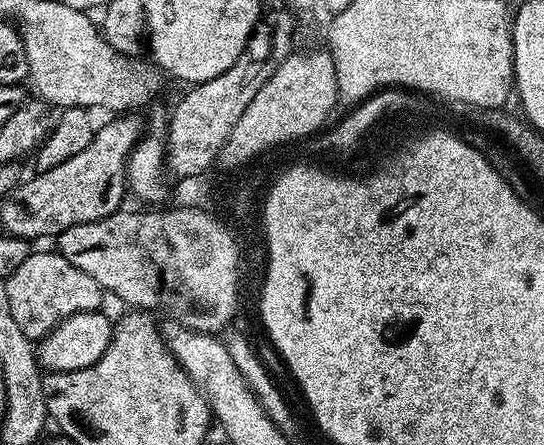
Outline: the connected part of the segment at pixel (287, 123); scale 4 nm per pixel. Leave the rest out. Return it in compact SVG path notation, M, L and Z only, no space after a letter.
M322 50L303 51L300 55L299 52L292 53L277 73L261 85L257 97L253 97L245 113L241 113L241 121L233 125L233 133L229 133L223 146L221 163L227 167L239 167L278 143L291 143L306 135L314 136L323 127L322 123L330 117L340 97L333 57L330 50Z

